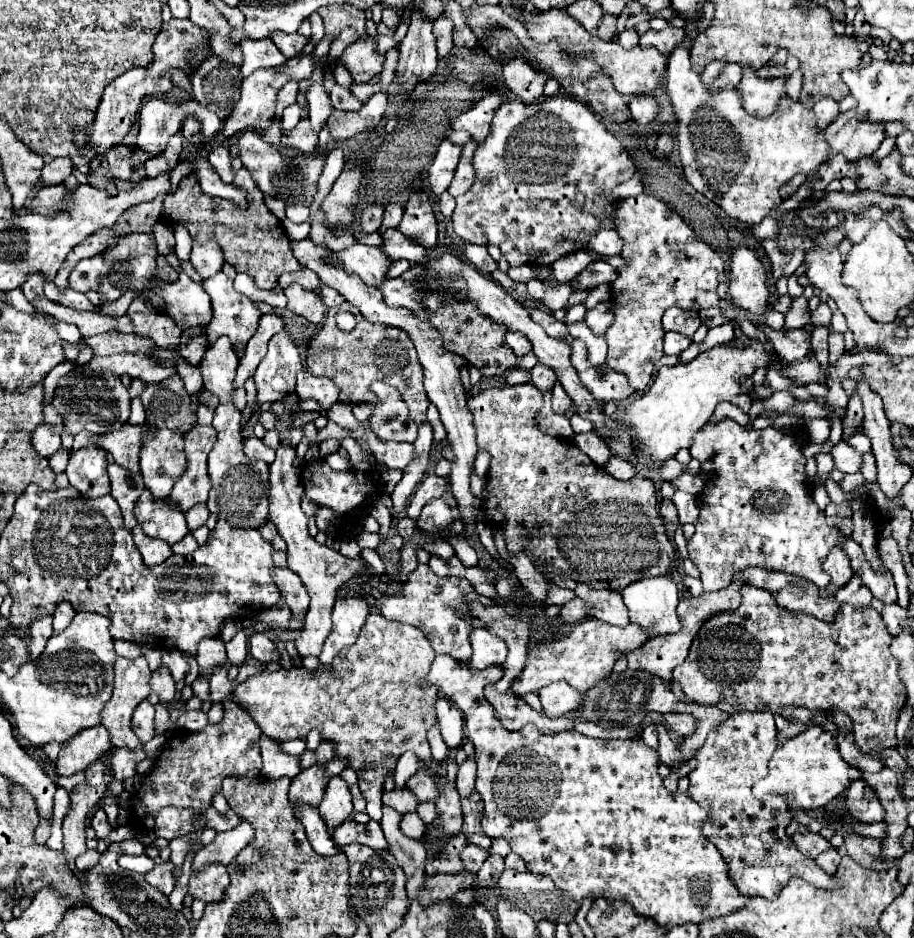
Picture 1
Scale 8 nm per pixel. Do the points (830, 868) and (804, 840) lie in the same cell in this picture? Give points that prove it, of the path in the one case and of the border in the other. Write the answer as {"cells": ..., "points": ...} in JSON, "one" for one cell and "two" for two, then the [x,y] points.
{"cells":"two","points":[[815,859],[817,858],[817,856],[819,856],[819,854],[825,852],[825,850],[829,850],[829,848],[832,848]]}

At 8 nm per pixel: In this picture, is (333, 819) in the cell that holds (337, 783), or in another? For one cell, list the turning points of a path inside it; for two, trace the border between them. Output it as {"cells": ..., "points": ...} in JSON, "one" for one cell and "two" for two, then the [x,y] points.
{"cells":"one","points":[[334,801]]}

